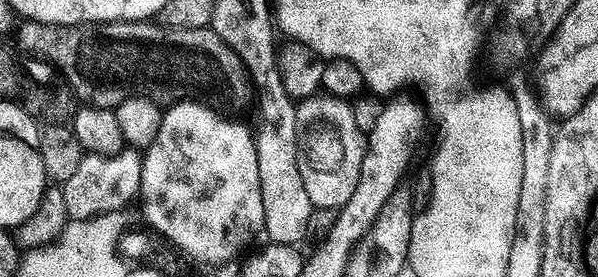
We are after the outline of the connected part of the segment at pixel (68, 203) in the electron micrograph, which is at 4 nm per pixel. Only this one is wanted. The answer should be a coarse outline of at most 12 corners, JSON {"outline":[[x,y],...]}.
{"outline":[[87,153],[62,182],[72,221],[126,210],[143,158]]}

